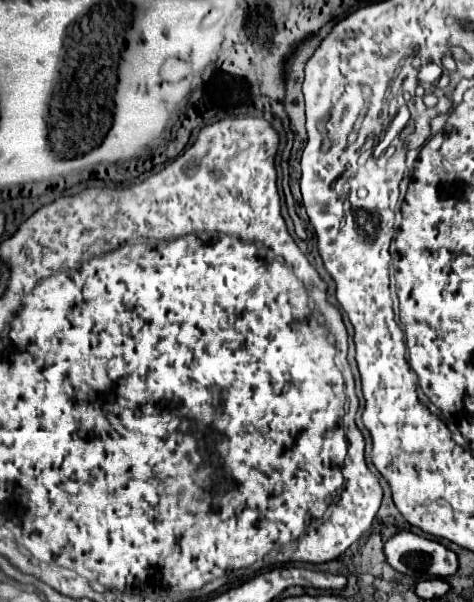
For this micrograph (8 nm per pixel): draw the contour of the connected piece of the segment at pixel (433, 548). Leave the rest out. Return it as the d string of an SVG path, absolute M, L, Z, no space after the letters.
M398 531L392 535L384 543L384 555L392 569L416 579L448 577L458 569L458 557L454 551L412 531Z

